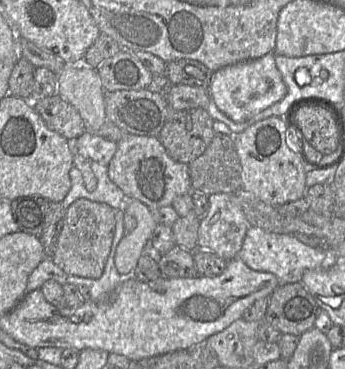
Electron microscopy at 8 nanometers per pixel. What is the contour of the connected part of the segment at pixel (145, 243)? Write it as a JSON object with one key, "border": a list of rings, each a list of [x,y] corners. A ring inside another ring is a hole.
{"border":[[[127,199],[123,209],[136,219],[137,226],[121,239],[114,263],[120,275],[132,276],[139,258],[150,248],[150,239],[158,223],[151,210],[138,200]]]}

